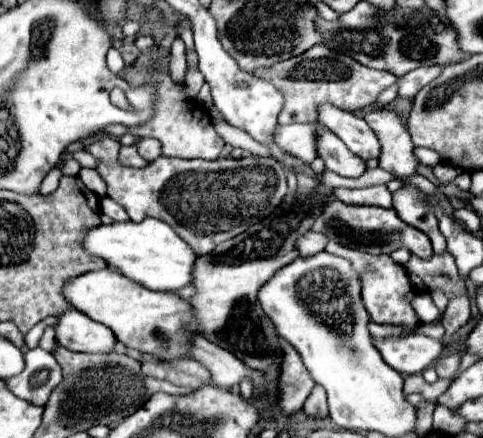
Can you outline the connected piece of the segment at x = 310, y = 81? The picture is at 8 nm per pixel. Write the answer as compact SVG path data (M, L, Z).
M314 45L306 53L288 61L274 63L272 67L260 67L252 75L270 81L284 95L284 109L280 113L280 125L310 123L316 119L316 105L330 103L344 111L358 111L372 105L378 95L396 83L396 77L388 71L378 71L360 65L344 53L334 53L324 45Z

